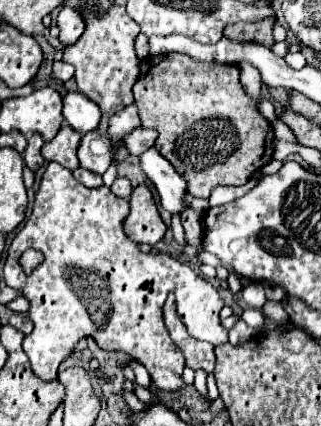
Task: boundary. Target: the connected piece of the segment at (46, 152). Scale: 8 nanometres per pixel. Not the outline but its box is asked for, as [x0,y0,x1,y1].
[41,124,81,170]

